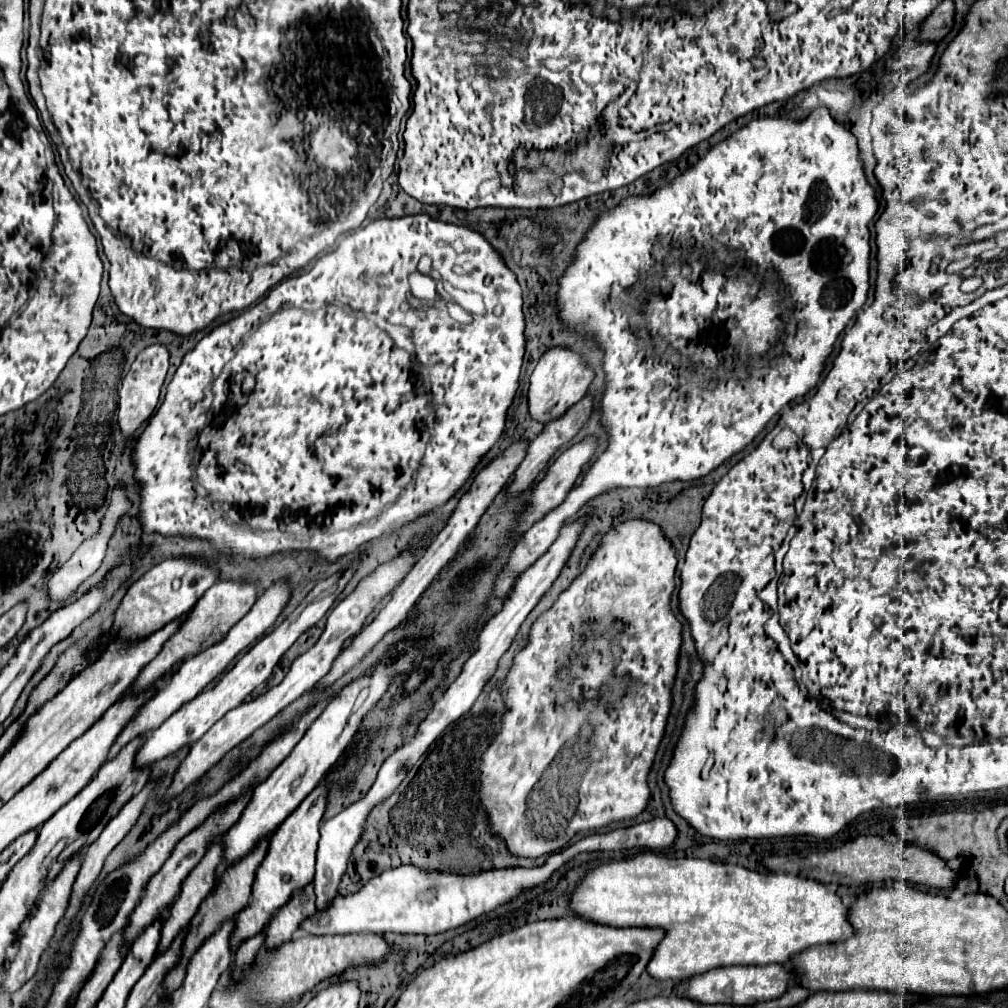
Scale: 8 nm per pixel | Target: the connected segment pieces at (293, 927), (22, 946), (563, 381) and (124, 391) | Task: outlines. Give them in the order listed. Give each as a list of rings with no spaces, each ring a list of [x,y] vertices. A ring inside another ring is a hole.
[[[313,883],[305,885],[303,889],[295,891],[291,899],[275,911],[275,915],[269,921],[267,927],[267,941],[265,949],[277,949],[283,943],[293,939],[293,933],[299,929],[299,925],[315,915],[315,893],[313,893]]]
[[[85,851],[81,853],[75,853],[67,863],[65,867],[61,869],[61,873],[45,887],[43,895],[39,897],[37,901],[37,909],[33,911],[31,919],[23,925],[23,937],[21,937],[21,943],[19,943],[19,951],[17,955],[13,957],[13,963],[9,963],[9,971],[5,971],[5,983],[1,983],[1,991],[17,991],[25,981],[29,981],[35,971],[37,971],[37,965],[39,965],[39,957],[41,953],[49,947],[53,935],[55,935],[55,927],[57,923],[61,921],[61,917],[65,915],[67,907],[69,907],[69,897],[71,897],[71,889],[73,889],[73,883],[75,883],[75,877],[81,869],[81,863],[83,863],[83,857],[85,857]]]
[[[551,347],[541,355],[533,375],[531,375],[531,387],[529,387],[529,411],[533,419],[539,419],[541,423],[547,423],[547,419],[557,419],[557,415],[563,415],[573,403],[577,403],[591,385],[595,373],[585,363],[585,359],[567,347]]]
[[[151,345],[147,349],[143,349],[137,359],[133,361],[129,373],[123,379],[123,385],[119,389],[119,411],[117,411],[117,425],[121,435],[129,437],[135,433],[135,429],[139,429],[139,425],[143,421],[147,421],[153,413],[153,409],[157,407],[159,401],[159,393],[161,393],[161,385],[165,381],[169,369],[169,351],[165,345]]]

